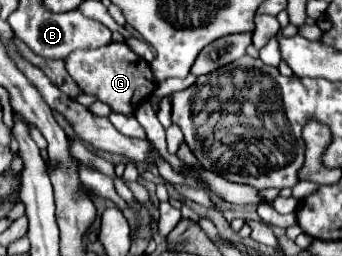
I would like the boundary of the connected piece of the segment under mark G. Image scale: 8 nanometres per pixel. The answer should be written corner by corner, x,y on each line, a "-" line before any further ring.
110,43
92,51
74,51
66,59
66,69
84,93
96,95
118,113
134,113
140,101
144,101
156,89
148,63
138,57
126,43

